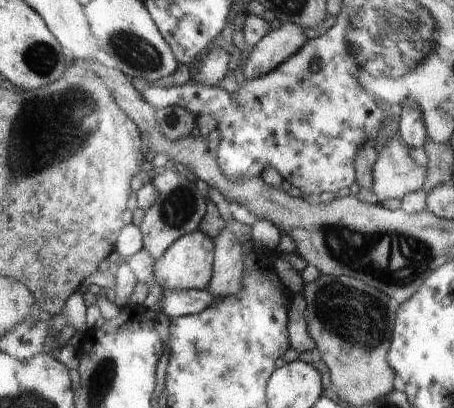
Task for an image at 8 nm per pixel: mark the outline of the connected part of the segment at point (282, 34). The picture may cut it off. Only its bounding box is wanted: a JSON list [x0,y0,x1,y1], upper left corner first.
[243,23,308,78]

